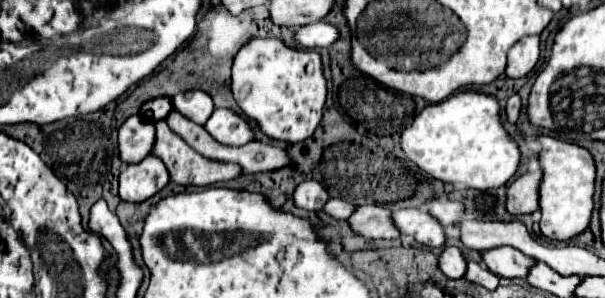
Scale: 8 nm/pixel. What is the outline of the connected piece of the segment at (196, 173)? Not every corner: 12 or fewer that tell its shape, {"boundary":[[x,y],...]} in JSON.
{"boundary":[[159,120],[153,154],[173,182],[211,186],[243,174],[209,160]]}

